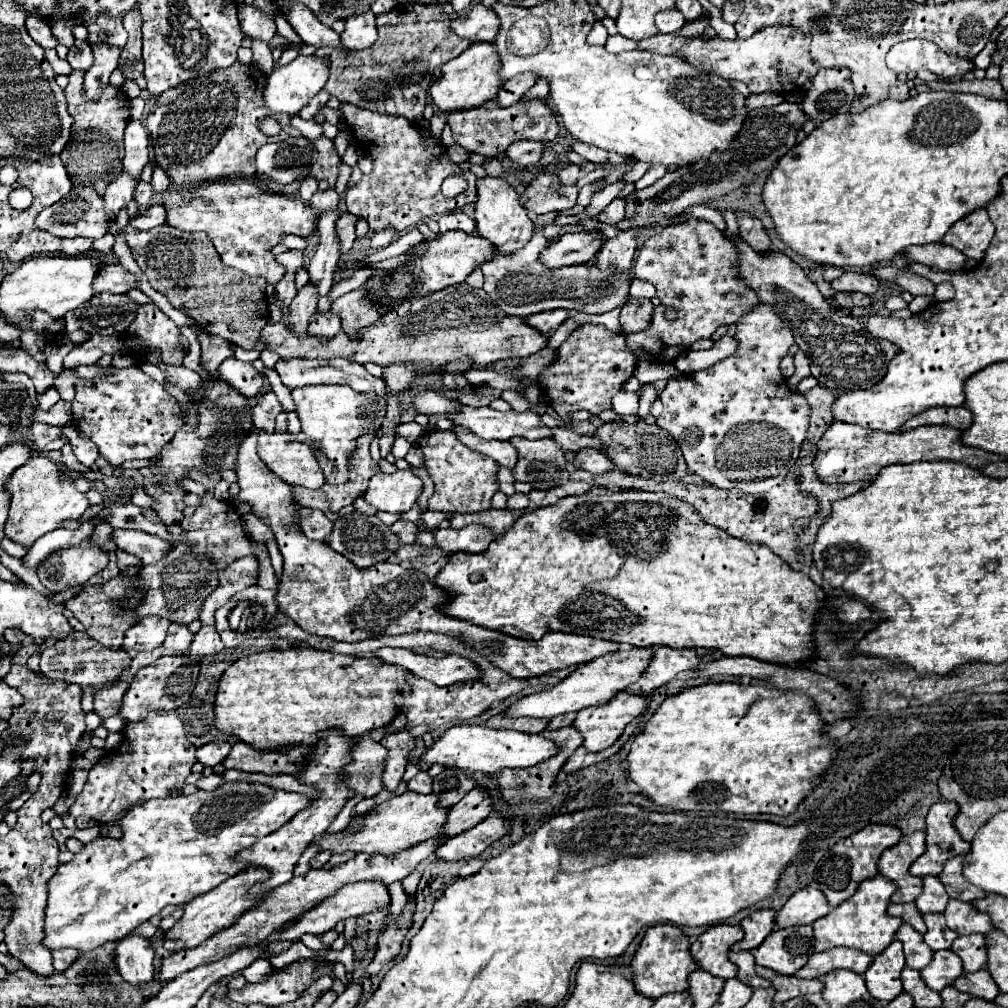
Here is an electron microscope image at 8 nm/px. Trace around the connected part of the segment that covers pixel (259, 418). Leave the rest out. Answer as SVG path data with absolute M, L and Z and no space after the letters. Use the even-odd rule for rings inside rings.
M272 390L266 392L264 396L260 396L258 404L252 410L254 426L260 428L260 430L264 430L264 432L268 432L268 434L272 434L274 432L274 420L276 420L276 416L280 412L282 412L282 406L280 406L276 394Z

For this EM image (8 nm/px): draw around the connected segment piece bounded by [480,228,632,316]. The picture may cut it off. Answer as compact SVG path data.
M542 228L534 230L530 242L510 254L494 254L492 260L486 260L480 270L484 274L484 290L486 294L498 302L498 306L510 314L510 316L530 316L544 310L554 308L566 308L566 310L580 310L586 314L604 314L608 310L620 308L628 300L628 288L632 274L626 272L620 276L614 276L614 272L602 272L594 266L586 268L584 264L574 264L558 270L548 270L546 266L538 266L538 252L546 246L546 238L542 234Z

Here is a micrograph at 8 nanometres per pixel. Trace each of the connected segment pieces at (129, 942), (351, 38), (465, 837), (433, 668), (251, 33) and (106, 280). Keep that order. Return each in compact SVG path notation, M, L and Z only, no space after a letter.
M126 936L116 946L116 970L124 982L140 986L154 980L154 950L142 936Z
M362 12L346 20L346 30L340 34L342 44L348 50L364 50L372 46L378 38L376 32L376 16L372 12Z
M490 814L486 820L476 824L474 828L448 838L444 844L436 848L436 858L446 862L460 862L466 858L480 856L492 842L502 838L508 832L510 822L500 814Z
M380 648L378 660L410 670L414 676L426 678L436 686L450 686L456 684L456 680L474 680L478 676L476 666L462 656L430 658L406 648Z
M242 4L242 6L238 8L238 20L240 20L242 32L244 32L250 40L270 42L272 36L276 34L274 18L268 16L268 14L264 14L262 10L258 10L254 4Z
M102 264L94 276L94 292L116 292L116 294L126 294L130 288L138 288L136 278L126 272L120 264Z

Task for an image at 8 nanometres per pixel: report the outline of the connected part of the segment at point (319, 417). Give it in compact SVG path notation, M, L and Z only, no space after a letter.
M312 385L292 390L292 400L302 422L302 432L316 442L316 450L336 462L338 472L348 474L350 460L356 450L356 438L376 432L386 414L386 402L356 392L346 385Z

